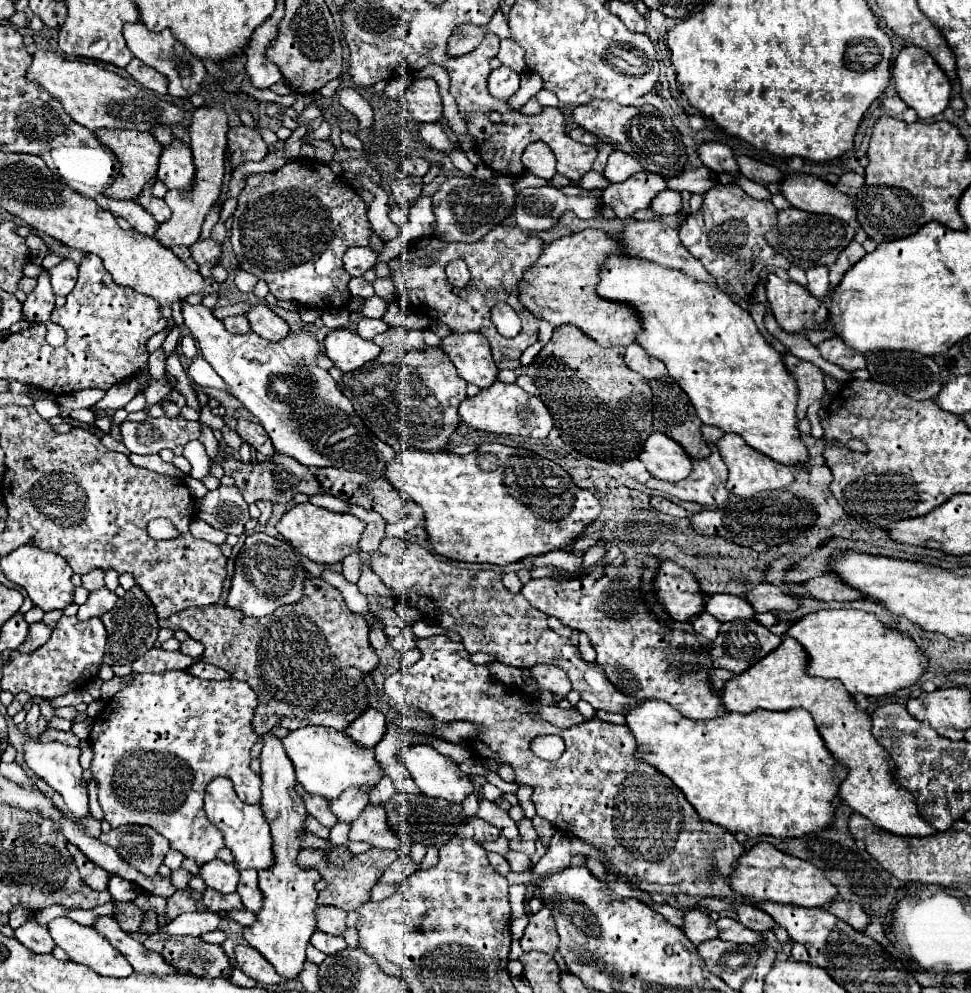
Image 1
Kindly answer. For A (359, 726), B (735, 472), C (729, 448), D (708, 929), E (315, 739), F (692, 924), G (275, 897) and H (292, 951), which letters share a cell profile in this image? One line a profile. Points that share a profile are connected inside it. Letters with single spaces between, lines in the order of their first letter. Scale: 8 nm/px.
A
B C
D F
E
G H

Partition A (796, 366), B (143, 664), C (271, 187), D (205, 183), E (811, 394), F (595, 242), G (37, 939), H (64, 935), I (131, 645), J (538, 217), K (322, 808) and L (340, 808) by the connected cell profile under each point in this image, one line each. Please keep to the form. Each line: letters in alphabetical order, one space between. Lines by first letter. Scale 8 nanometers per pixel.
A E
B
C
D
F
G
H
I
J
K
L

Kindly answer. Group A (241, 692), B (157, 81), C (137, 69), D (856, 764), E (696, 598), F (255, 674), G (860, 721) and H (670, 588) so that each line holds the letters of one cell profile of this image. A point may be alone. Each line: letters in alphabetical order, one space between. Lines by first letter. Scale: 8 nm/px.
A
B C
D G
E H
F

